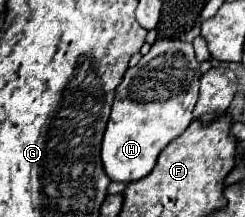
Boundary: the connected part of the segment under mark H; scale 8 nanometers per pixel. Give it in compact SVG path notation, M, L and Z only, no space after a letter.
M158 40L154 42L152 50L140 58L140 62L126 70L122 82L116 88L112 114L104 132L102 140L102 164L110 180L116 182L136 182L152 172L156 166L158 154L176 138L180 136L192 118L192 110L198 102L198 88L200 88L200 64L194 56L194 46L182 40Z

